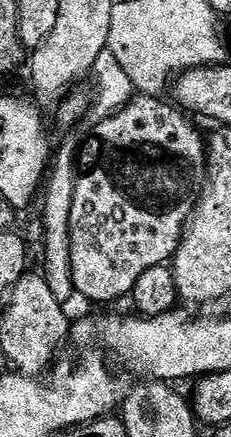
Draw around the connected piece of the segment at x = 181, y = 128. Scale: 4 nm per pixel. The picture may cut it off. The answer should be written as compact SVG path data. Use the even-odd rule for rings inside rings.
M134 95L120 111L94 123L93 136L83 140L89 164L80 165L70 216L70 274L78 297L86 296L101 304L124 296L126 299L135 282L139 282L139 274L151 270L151 266L172 261L181 244L181 236L193 214L194 205L190 201L207 172L207 140L180 107L163 101L155 96Z

